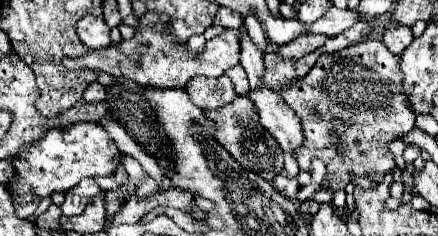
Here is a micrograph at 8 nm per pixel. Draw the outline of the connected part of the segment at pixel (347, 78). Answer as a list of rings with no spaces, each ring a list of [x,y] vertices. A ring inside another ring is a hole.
[[[366,39],[362,43],[340,49],[336,53],[322,55],[306,77],[294,81],[290,87],[286,87],[282,91],[282,99],[300,117],[304,137],[306,137],[304,145],[298,147],[298,151],[296,151],[300,169],[310,171],[312,157],[322,159],[326,163],[328,185],[336,191],[344,189],[352,175],[366,175],[372,183],[380,183],[382,177],[394,169],[394,157],[386,149],[386,143],[398,139],[404,133],[410,133],[414,127],[414,123],[410,123],[410,107],[408,107],[408,101],[406,101],[406,95],[404,95],[400,83],[402,83],[402,73],[398,69],[398,57],[394,53],[390,53],[390,49],[382,41]],[[338,117],[352,125],[346,129],[340,129],[340,135],[338,135],[340,143],[334,147],[330,143],[330,131],[332,131],[330,121],[338,119]]]

